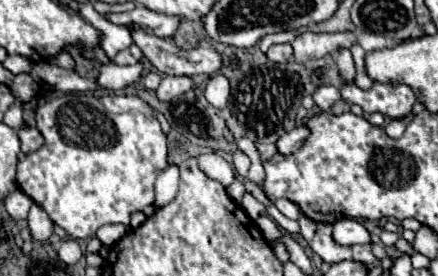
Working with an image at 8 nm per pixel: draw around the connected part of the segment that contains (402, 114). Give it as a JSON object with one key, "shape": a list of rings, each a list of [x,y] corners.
{"shape":[[[348,82],[340,88],[342,100],[348,104],[358,104],[364,112],[374,114],[380,112],[392,120],[406,118],[416,104],[416,92],[406,84],[382,84],[374,82],[372,88],[362,90],[356,84]]]}

